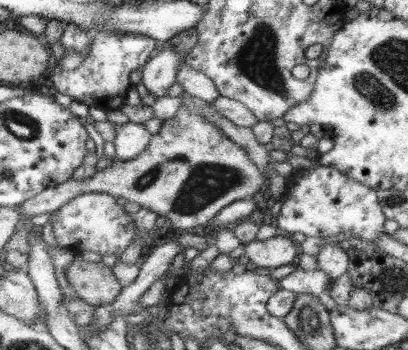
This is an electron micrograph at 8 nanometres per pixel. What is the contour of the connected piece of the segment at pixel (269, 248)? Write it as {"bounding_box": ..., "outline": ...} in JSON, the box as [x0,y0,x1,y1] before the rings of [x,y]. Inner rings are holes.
{"bounding_box":[237,234,298,268],"outline":[[[278,234],[266,240],[242,244],[237,253],[244,254],[258,267],[276,268],[290,265],[298,255],[298,243],[289,235]]]}

